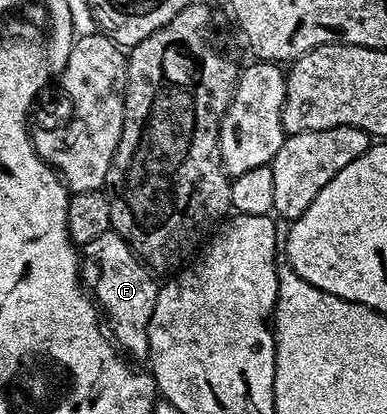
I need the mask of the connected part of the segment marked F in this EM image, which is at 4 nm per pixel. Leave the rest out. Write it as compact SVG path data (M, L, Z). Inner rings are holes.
M113 230L96 237L96 241L85 243L84 251L94 258L94 263L98 266L96 302L108 320L113 342L131 360L145 360L150 353L148 325L152 321L152 309L156 309L159 280L128 245L128 241L121 239Z

